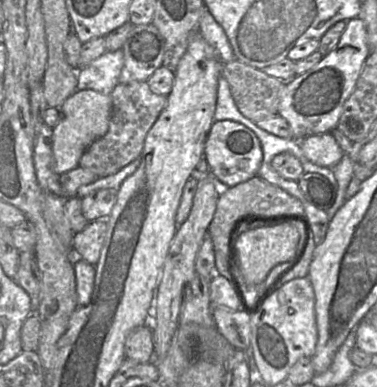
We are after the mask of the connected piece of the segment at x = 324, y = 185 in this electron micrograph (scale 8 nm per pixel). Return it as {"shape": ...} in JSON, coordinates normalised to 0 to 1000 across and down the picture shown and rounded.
{"shape":[[[809,444],[788,468],[804,504],[825,527],[854,543],[870,543],[894,504],[894,481],[854,450]]]}

